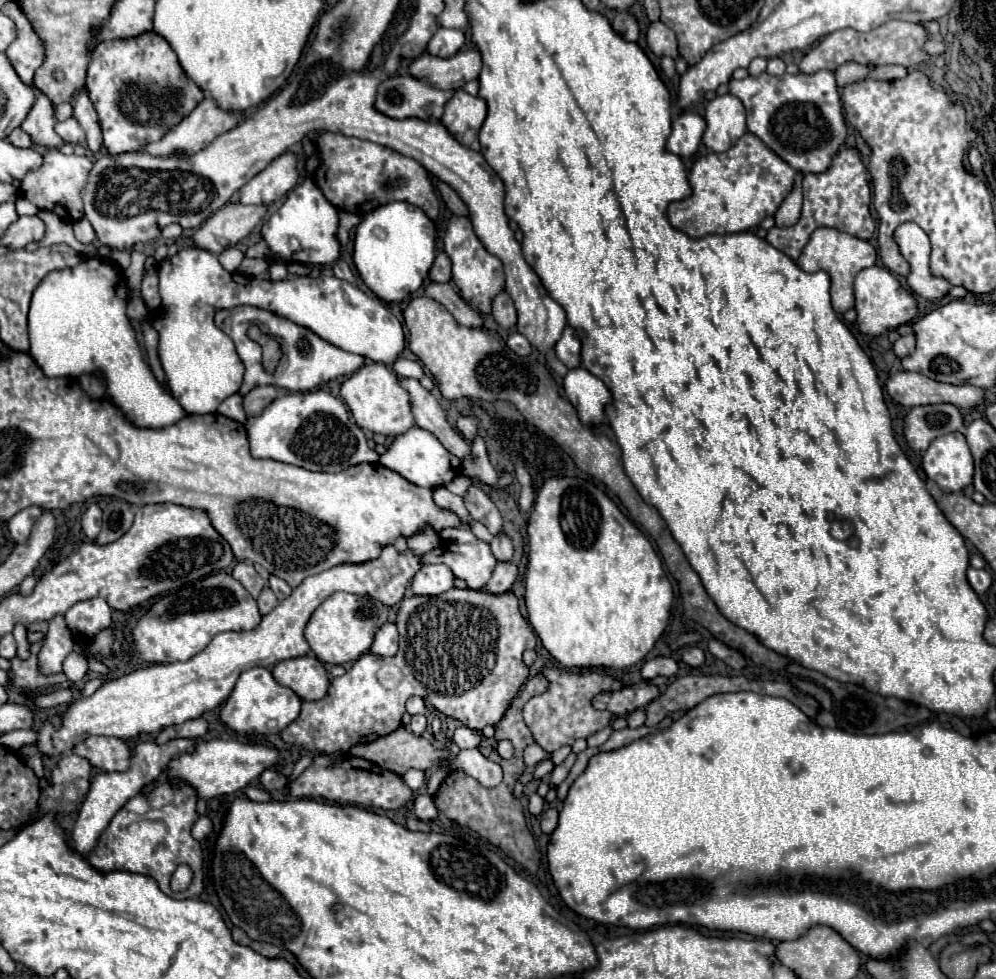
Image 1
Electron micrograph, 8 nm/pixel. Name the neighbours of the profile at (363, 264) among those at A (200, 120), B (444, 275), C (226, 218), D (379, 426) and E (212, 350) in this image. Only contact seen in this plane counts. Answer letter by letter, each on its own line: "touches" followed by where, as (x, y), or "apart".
A: apart
B: touches (432, 266)
C: apart
D: apart
E: touches (381, 301)

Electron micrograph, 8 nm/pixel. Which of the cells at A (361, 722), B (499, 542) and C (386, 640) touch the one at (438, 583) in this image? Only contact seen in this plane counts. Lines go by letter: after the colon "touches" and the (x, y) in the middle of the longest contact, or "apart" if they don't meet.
A: touches (430, 595)
B: apart
C: apart

